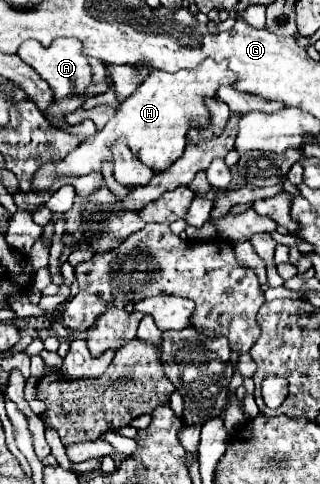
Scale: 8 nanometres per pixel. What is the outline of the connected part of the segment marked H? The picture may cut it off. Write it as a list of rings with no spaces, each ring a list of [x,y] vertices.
[[[203,61],[195,69],[181,69],[177,73],[165,71],[151,71],[143,85],[117,109],[113,119],[87,141],[83,141],[75,151],[71,151],[61,161],[47,161],[37,169],[33,177],[33,191],[49,191],[51,185],[63,177],[79,177],[89,175],[93,171],[101,171],[105,163],[113,165],[111,143],[125,139],[129,149],[151,169],[165,171],[171,167],[185,149],[185,137],[191,125],[207,127],[209,125],[209,111],[203,105],[205,97],[215,97],[219,85],[233,83],[235,75],[227,71],[225,63]]]

